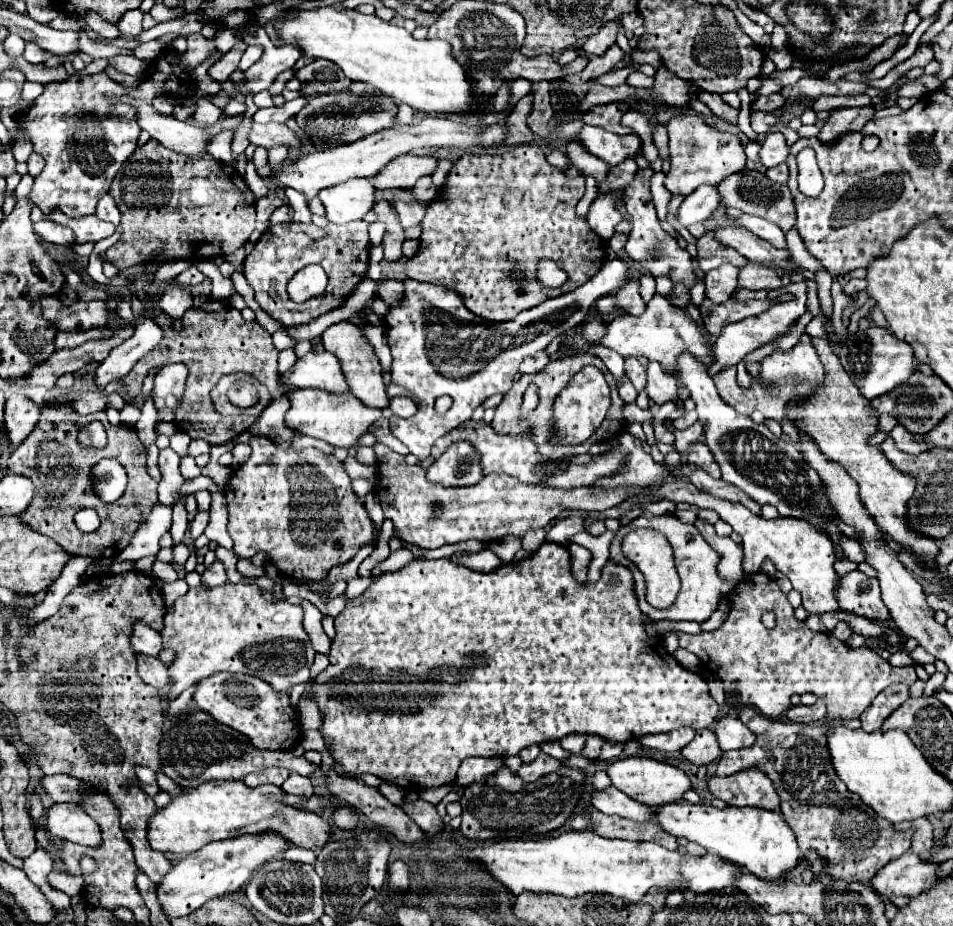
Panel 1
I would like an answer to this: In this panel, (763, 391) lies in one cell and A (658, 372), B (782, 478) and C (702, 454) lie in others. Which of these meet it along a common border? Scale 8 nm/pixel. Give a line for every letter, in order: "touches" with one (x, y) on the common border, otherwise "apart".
A: apart
B: touches (727, 401)
C: apart

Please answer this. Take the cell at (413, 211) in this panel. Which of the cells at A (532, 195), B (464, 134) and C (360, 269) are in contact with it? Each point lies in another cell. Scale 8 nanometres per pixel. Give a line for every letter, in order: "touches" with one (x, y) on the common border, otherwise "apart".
A: touches (424, 213)
B: apart
C: apart

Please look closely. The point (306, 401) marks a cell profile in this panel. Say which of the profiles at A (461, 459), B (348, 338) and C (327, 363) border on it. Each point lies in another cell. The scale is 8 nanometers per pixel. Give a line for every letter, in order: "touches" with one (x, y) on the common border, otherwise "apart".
A: apart
B: touches (363, 402)
C: touches (317, 388)

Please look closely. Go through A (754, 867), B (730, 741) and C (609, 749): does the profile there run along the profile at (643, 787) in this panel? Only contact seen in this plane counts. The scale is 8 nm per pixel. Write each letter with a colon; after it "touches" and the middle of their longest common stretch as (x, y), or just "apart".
A: touches (670, 803)
B: apart
C: touches (614, 759)

